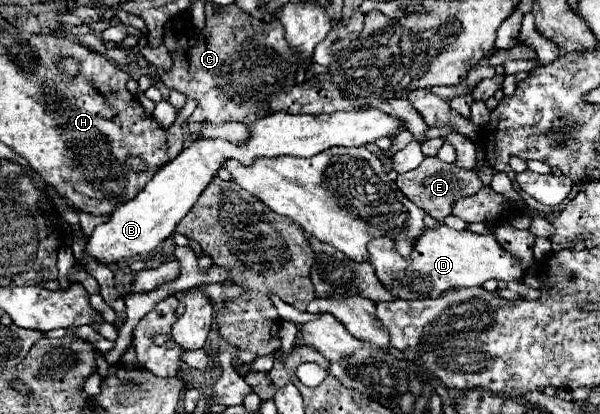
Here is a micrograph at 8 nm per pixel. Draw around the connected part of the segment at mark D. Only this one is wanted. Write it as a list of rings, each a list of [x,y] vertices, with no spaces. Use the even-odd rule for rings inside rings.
[[[445,225],[437,229],[425,229],[425,235],[417,239],[413,247],[413,259],[401,259],[397,251],[393,251],[393,243],[389,239],[375,239],[369,245],[371,265],[377,271],[377,277],[389,291],[393,291],[401,299],[425,299],[439,297],[443,291],[453,287],[475,287],[483,285],[489,279],[497,281],[519,281],[525,275],[525,267],[517,257],[507,253],[493,233],[479,235],[471,231],[455,231]]]

